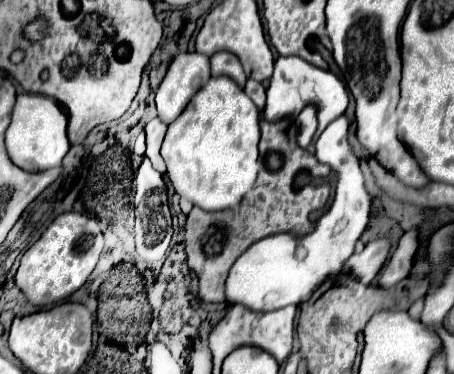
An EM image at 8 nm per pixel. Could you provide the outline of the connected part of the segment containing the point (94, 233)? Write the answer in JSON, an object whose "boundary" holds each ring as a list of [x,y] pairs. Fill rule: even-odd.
{"boundary":[[[74,211],[62,213],[50,223],[42,237],[22,255],[20,267],[16,271],[16,285],[32,305],[44,307],[60,303],[86,283],[86,279],[98,263],[102,247],[104,237],[96,217],[88,217],[84,213]],[[46,263],[58,263],[58,267]]]}

